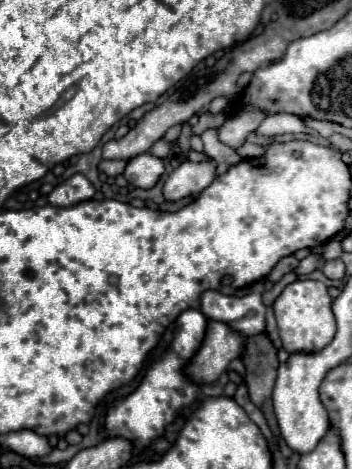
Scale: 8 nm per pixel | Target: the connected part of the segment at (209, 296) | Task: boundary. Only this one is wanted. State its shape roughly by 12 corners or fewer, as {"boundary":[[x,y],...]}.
{"boundary":[[264,281],[244,297],[204,291],[200,311],[242,335],[266,329]]}

